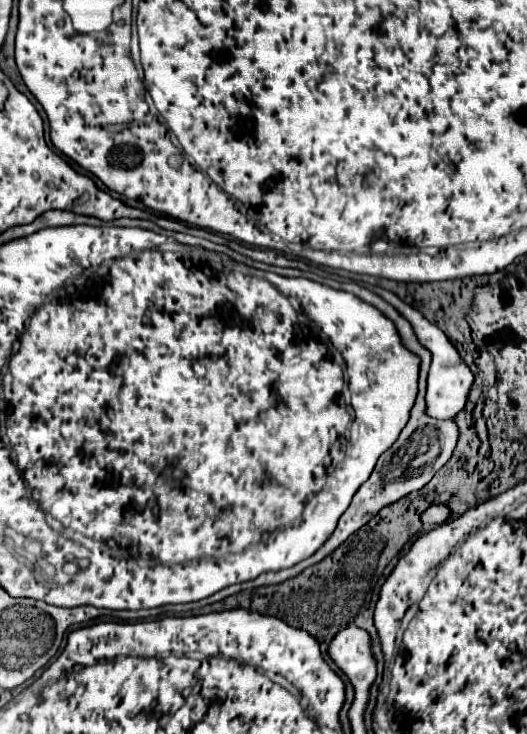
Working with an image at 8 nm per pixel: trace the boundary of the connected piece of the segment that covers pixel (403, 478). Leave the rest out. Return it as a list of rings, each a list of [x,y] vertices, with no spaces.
[[[311,274],[309,276],[320,283],[331,286],[331,288],[337,288],[337,290],[343,290],[343,292],[351,292],[353,296],[361,298],[361,300],[367,302],[367,304],[373,304],[377,310],[381,310],[381,312],[395,324],[395,328],[397,328],[397,332],[399,332],[399,336],[401,336],[401,340],[403,340],[403,346],[405,346],[409,352],[415,352],[415,354],[421,358],[419,392],[417,392],[415,406],[411,408],[411,418],[409,418],[407,426],[401,430],[401,434],[399,434],[399,438],[395,440],[395,444],[393,444],[387,452],[383,452],[383,454],[379,456],[379,460],[377,460],[377,464],[375,464],[375,470],[373,470],[373,474],[369,476],[367,484],[363,484],[363,486],[359,488],[359,492],[355,492],[355,500],[351,500],[347,512],[343,512],[343,516],[339,518],[339,524],[337,524],[335,532],[325,540],[325,544],[323,544],[313,556],[305,558],[303,562],[299,562],[299,564],[295,564],[295,566],[291,566],[291,568],[279,570],[279,572],[265,572],[265,574],[259,574],[255,580],[243,584],[243,588],[255,588],[255,586],[265,586],[265,584],[279,584],[279,582],[285,582],[287,578],[293,578],[293,576],[297,576],[299,572],[303,572],[307,566],[313,566],[313,564],[321,562],[321,560],[323,560],[325,556],[329,556],[341,542],[345,542],[353,532],[357,532],[361,526],[365,526],[381,508],[393,504],[395,500],[399,500],[399,498],[403,498],[403,496],[407,496],[407,494],[411,494],[411,492],[421,490],[421,488],[435,476],[435,472],[451,458],[451,452],[453,452],[453,448],[455,448],[455,444],[457,444],[457,436],[459,436],[457,426],[455,426],[453,420],[433,420],[433,418],[429,418],[429,416],[425,414],[425,388],[427,388],[427,372],[429,372],[429,364],[431,364],[431,354],[429,354],[429,350],[425,350],[425,348],[417,342],[417,338],[415,338],[413,330],[411,330],[411,324],[409,324],[395,308],[389,308],[389,304],[387,304],[383,298],[379,298],[377,294],[373,294],[373,292],[369,292],[369,290],[365,290],[365,288],[361,288],[361,286],[357,286],[355,282],[341,284],[341,282],[335,282],[335,280],[327,277],[320,278],[317,274]]]

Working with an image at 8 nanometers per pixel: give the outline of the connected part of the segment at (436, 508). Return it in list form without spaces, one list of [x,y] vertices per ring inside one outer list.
[[[433,504],[421,514],[421,522],[425,530],[429,530],[431,524],[443,524],[447,518],[449,518],[449,508],[445,508],[443,504]]]

